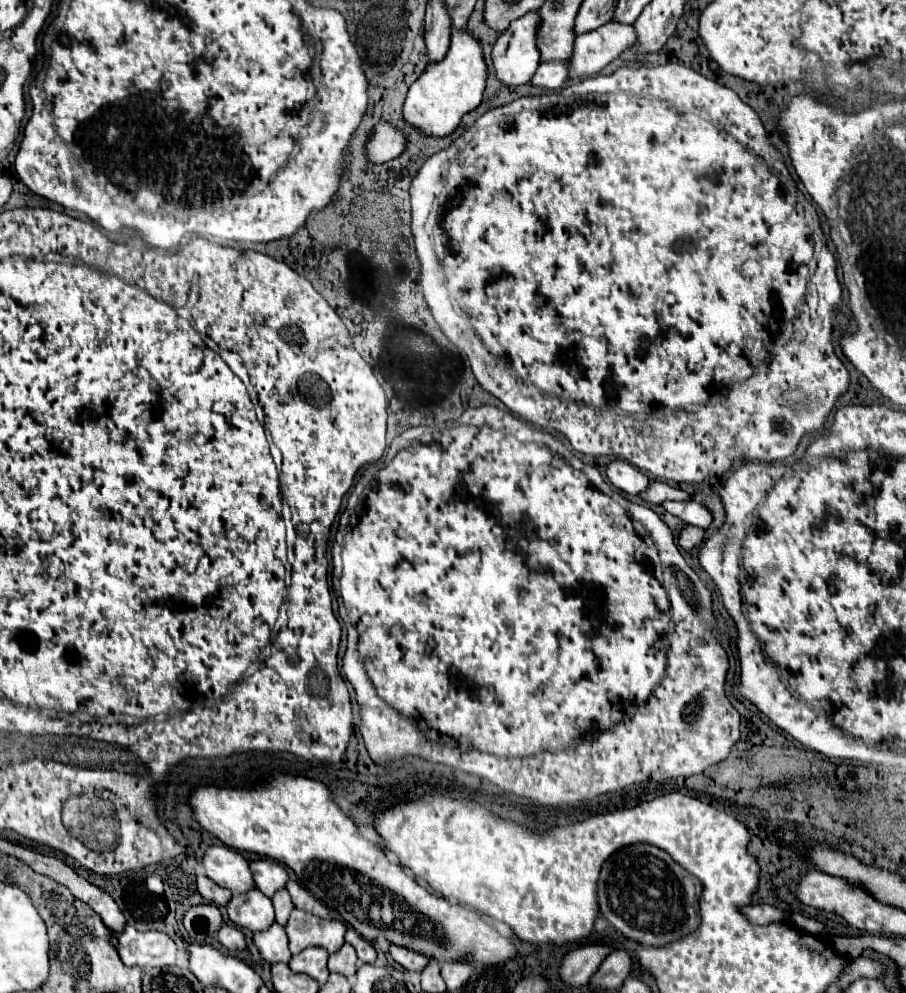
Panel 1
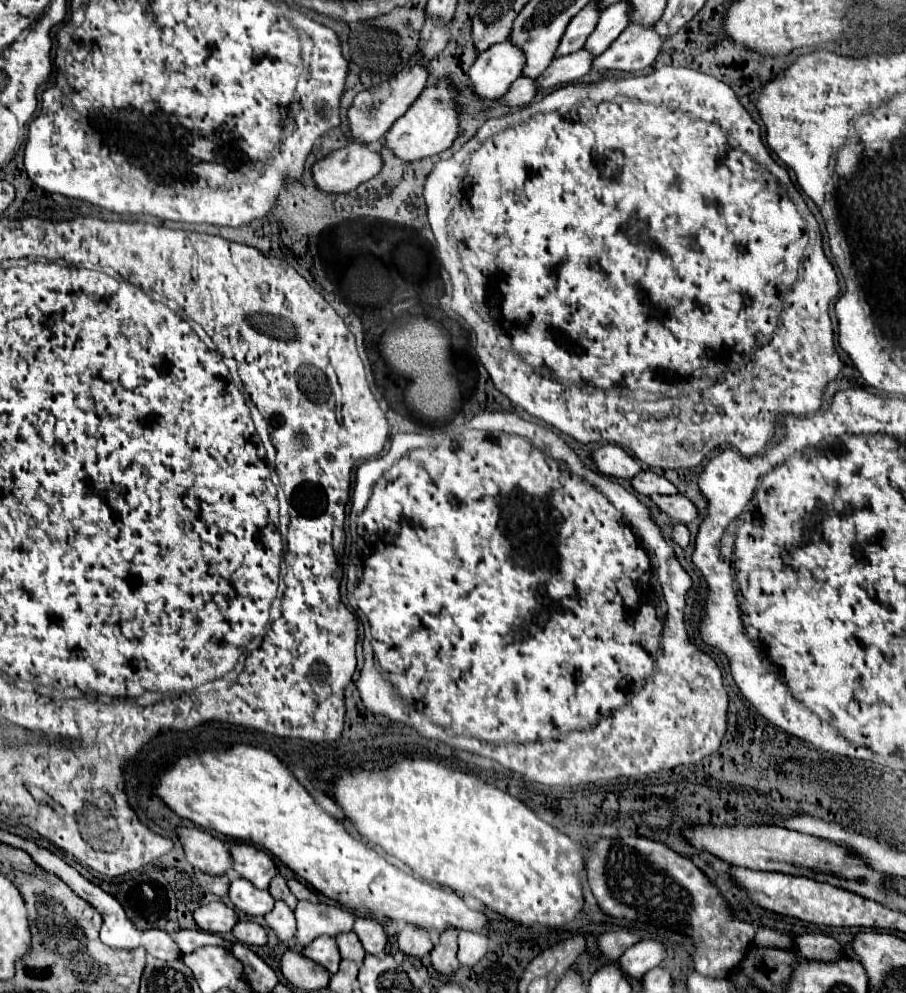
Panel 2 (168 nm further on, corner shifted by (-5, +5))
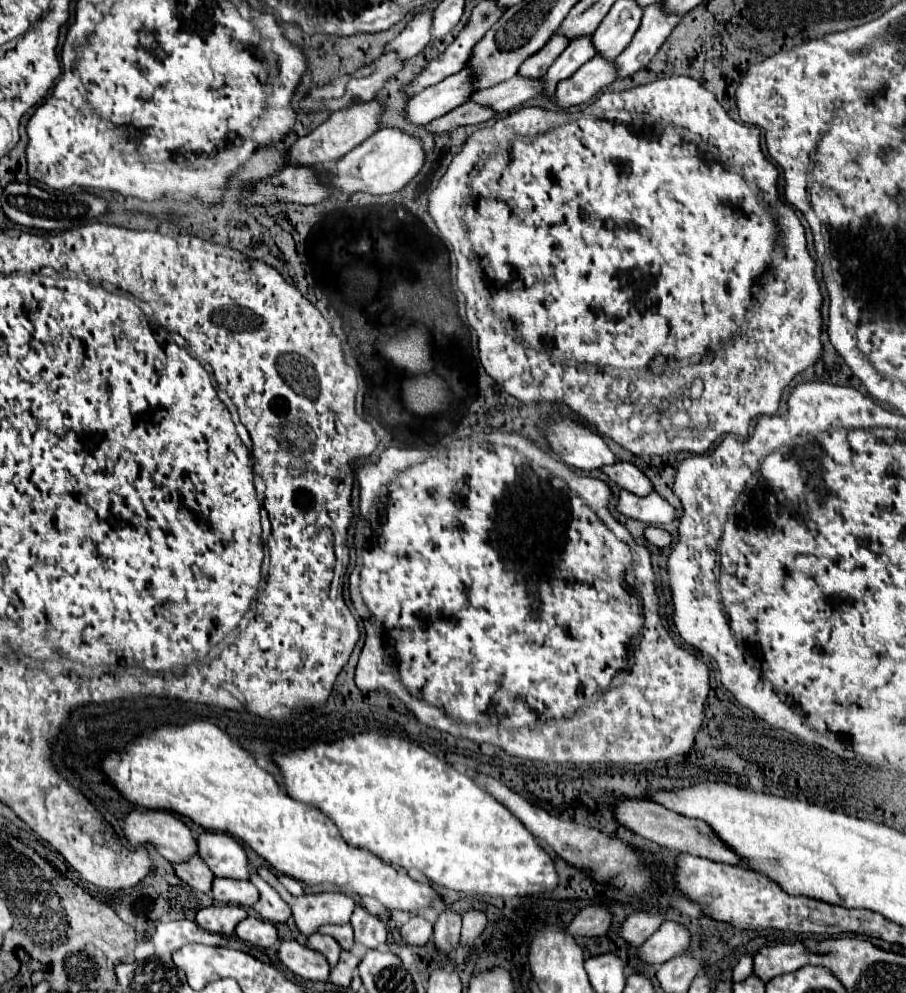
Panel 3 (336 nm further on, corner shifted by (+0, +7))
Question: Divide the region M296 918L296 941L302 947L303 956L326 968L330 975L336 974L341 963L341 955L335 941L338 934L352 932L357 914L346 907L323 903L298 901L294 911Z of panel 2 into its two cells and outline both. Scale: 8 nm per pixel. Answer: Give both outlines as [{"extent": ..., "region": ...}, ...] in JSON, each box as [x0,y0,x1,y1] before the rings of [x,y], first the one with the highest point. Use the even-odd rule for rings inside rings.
[{"extent":[294,901,357,947],"region":[[[298,901],[294,911],[296,918],[296,941],[301,947],[311,944],[319,936],[336,937],[352,932],[357,914],[346,907],[323,903]]]},{"extent":[302,936,341,975],"region":[[[319,936],[311,944],[302,947],[303,956],[326,968],[330,975],[336,974],[341,963],[341,955],[335,937]]]}]

